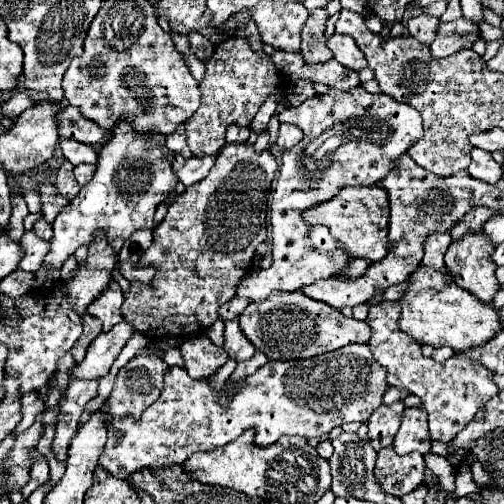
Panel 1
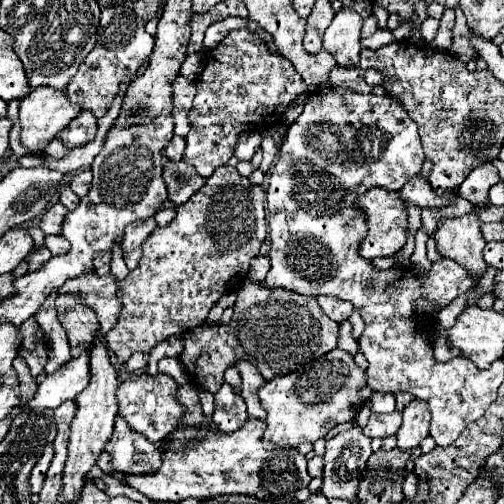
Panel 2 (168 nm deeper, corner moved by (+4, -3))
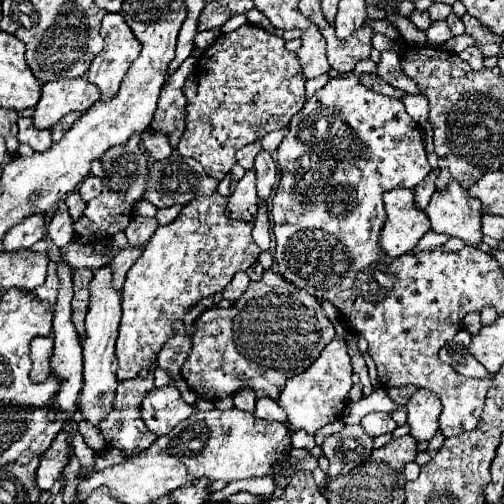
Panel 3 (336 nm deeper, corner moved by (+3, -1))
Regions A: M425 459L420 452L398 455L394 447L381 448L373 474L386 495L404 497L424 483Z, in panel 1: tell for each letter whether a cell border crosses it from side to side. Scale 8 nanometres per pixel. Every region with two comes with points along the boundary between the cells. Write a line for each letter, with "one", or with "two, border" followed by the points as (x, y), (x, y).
A: one

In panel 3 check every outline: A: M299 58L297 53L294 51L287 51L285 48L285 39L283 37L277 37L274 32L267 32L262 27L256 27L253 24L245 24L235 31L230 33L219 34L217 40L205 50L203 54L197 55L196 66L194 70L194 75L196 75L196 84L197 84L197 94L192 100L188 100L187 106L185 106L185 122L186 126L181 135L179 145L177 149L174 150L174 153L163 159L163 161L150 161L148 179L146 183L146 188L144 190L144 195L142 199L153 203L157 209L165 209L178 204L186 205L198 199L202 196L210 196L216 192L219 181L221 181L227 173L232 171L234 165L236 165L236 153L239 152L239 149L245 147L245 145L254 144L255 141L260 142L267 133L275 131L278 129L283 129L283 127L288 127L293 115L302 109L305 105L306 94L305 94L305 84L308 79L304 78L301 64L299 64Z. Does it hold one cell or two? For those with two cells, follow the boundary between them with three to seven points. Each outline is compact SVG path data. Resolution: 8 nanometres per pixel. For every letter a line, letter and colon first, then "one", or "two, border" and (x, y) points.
A: two, border (175, 150), (183, 156), (194, 158), (209, 176), (218, 181)

